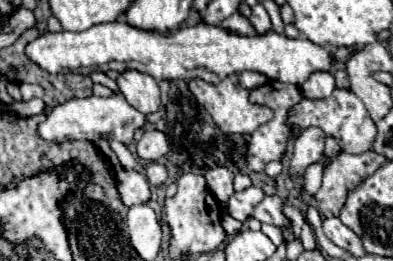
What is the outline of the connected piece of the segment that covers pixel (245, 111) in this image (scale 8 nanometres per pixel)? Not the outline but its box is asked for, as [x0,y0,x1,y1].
[188,78,274,134]

